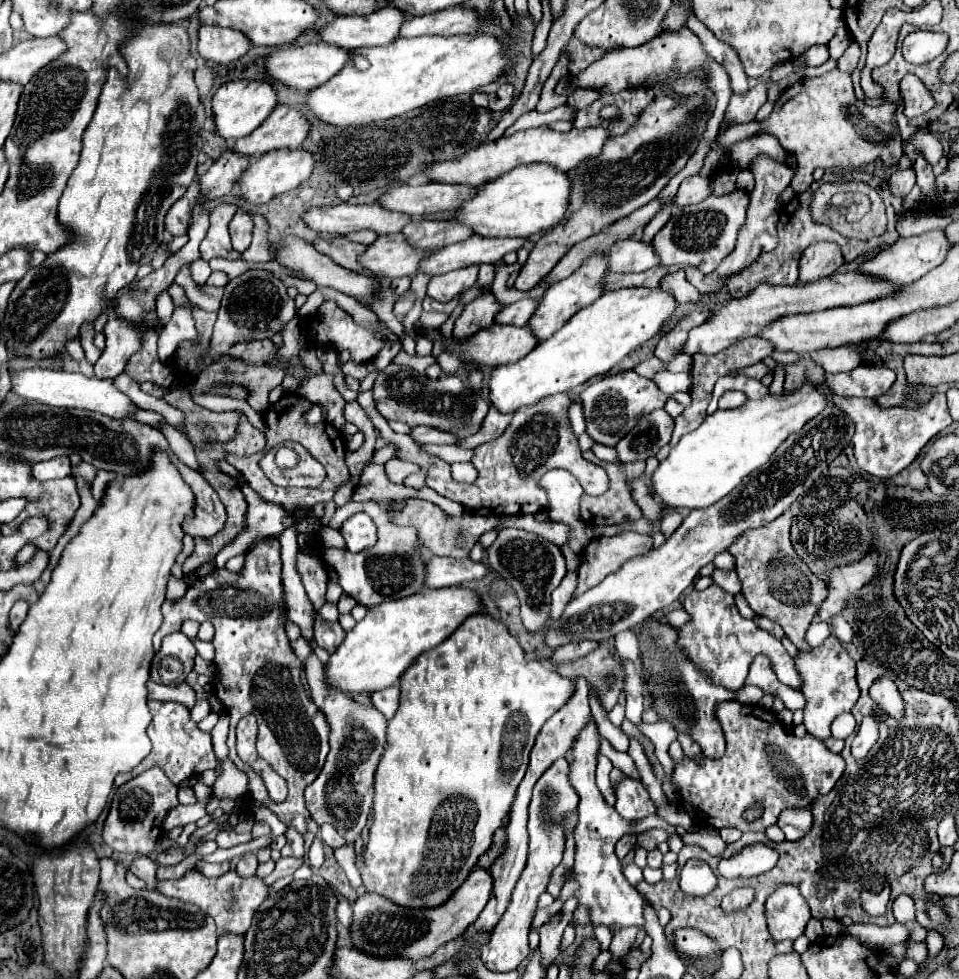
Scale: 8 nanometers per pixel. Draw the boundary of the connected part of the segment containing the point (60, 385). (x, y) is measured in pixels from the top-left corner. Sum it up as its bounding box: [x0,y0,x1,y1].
[11,369,139,419]

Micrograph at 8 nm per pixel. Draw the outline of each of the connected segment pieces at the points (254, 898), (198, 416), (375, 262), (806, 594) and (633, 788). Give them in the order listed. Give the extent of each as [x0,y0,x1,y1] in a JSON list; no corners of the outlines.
[[157,871,269,937],[165,389,241,445],[359,233,425,279],[729,511,827,651],[615,775,657,821]]

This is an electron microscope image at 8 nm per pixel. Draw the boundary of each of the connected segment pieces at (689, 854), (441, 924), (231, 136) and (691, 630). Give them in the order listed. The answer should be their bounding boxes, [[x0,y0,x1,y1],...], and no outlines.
[[679,845,717,875],[349,867,493,961],[211,79,277,141],[673,583,802,691]]

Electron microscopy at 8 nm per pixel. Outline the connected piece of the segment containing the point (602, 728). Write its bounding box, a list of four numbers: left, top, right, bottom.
[591,697,629,751]

